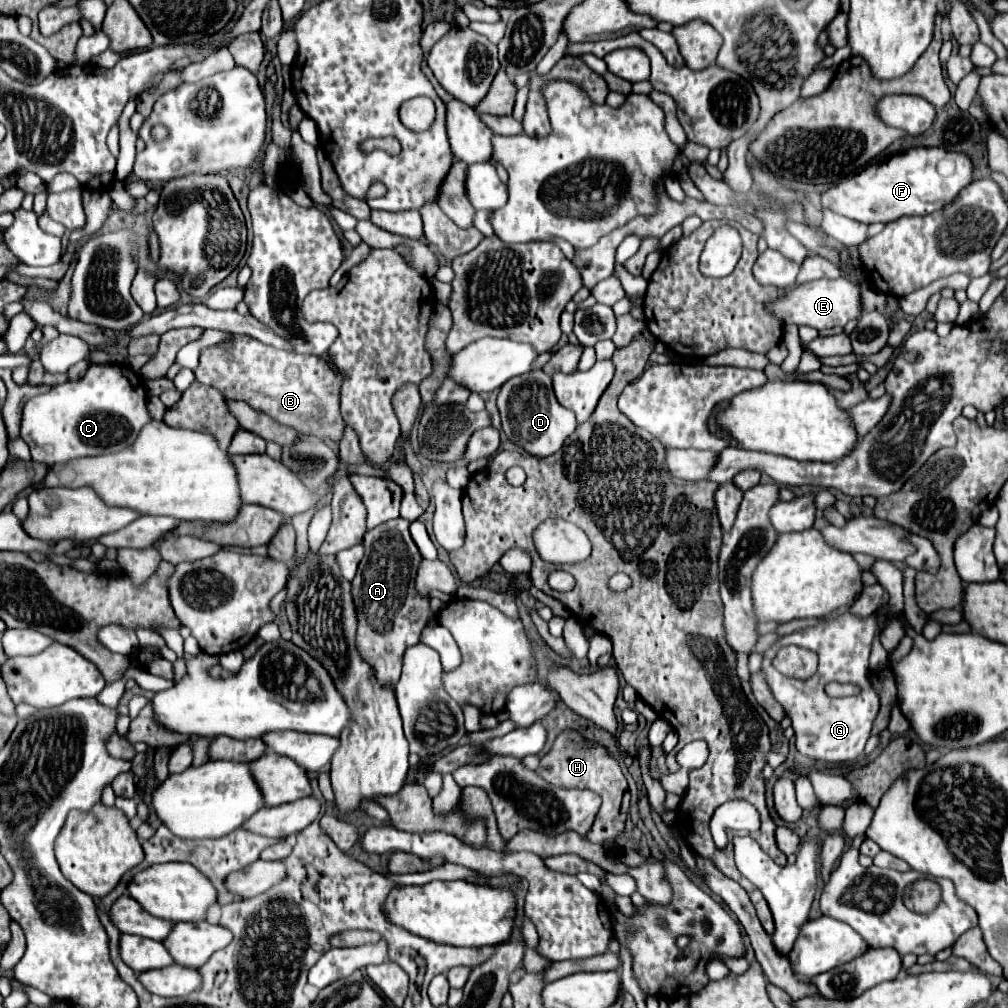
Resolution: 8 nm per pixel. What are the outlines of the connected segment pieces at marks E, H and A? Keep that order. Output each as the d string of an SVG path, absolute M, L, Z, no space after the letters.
M839 276L837 280L823 278L823 280L805 282L801 286L785 290L779 298L781 300L769 304L769 308L773 310L773 316L777 316L783 324L797 324L797 326L805 324L817 330L845 326L849 320L857 320L863 312L863 300L861 300L859 286L849 282L843 276Z
M563 730L557 738L553 750L541 758L541 766L537 768L537 774L545 778L547 782L561 786L561 788L581 788L581 790L593 790L601 796L603 804L599 808L599 814L595 818L595 824L589 832L589 840L601 846L615 844L617 836L625 828L625 818L629 810L629 786L627 778L621 772L621 766L615 758L607 756L605 748L601 746L581 746L581 734L575 730Z
M395 518L367 530L363 544L365 556L351 582L359 622L355 644L361 658L375 670L377 682L383 686L395 686L401 676L401 660L405 650L419 642L421 630L433 618L429 598L421 596L415 588L417 568L423 558L409 536L409 522L403 518Z

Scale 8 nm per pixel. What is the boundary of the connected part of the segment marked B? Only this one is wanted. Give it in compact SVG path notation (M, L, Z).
M235 336L229 356L223 356L215 346L201 352L195 378L205 386L217 388L227 400L243 400L305 436L341 440L345 428L339 414L341 374L333 372L323 358L277 350L251 336Z

